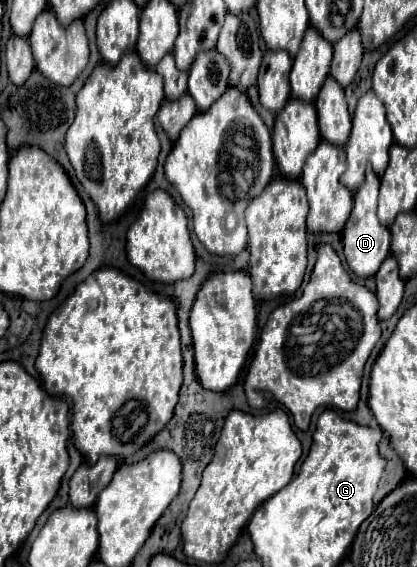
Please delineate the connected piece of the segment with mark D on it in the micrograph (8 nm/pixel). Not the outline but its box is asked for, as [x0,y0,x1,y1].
[342,167,390,277]

